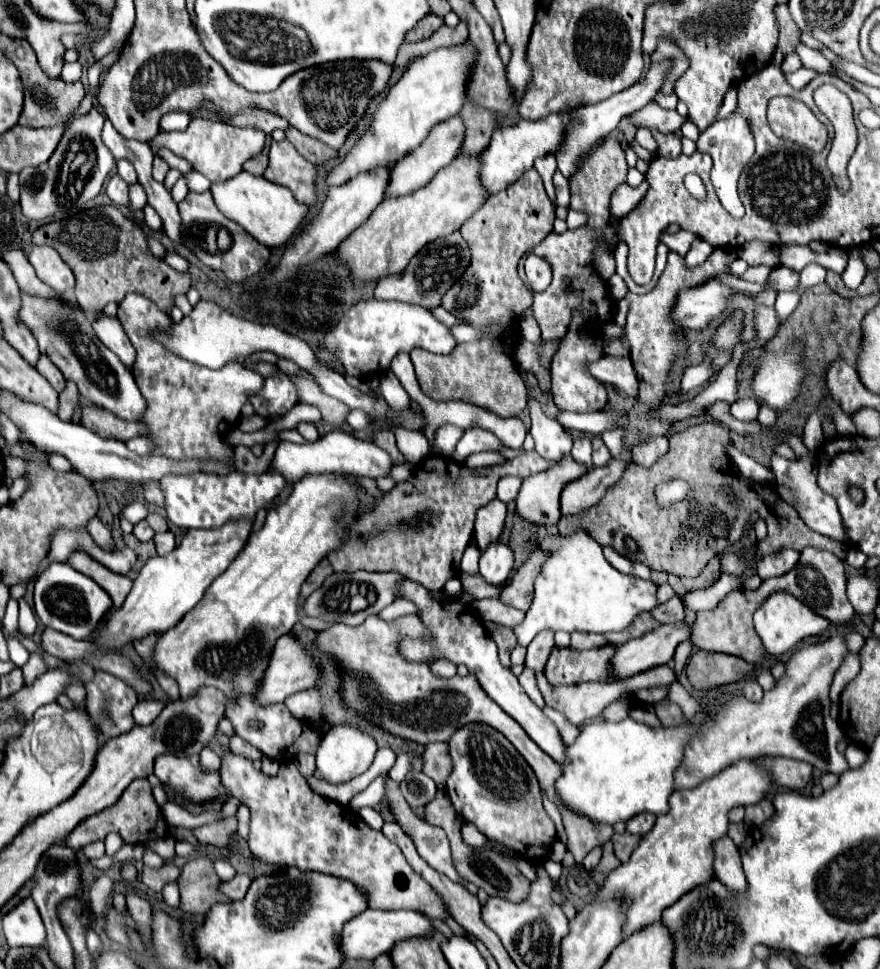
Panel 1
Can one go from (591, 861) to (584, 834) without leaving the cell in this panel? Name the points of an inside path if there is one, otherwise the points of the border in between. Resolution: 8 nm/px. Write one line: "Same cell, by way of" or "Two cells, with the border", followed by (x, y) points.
Two cells, with the border (582, 864), (582, 861), (586, 858), (586, 855), (590, 853), (590, 851), (592, 851), (594, 847), (603, 844)

